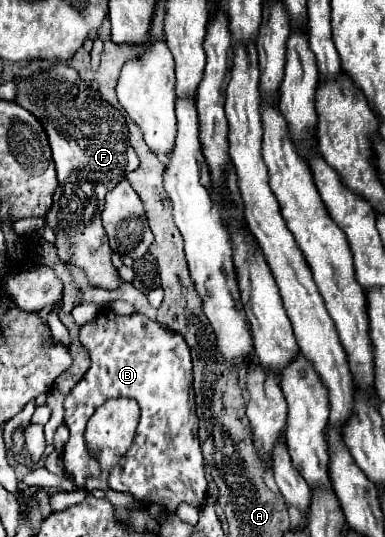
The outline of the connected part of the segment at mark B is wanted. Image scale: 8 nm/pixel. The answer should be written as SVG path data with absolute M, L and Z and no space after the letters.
M102 311L94 323L88 323L80 327L80 343L90 351L92 365L84 373L84 377L76 383L76 387L66 395L64 401L64 423L70 429L70 439L64 445L62 461L64 471L70 475L70 479L84 487L86 477L94 471L94 463L90 455L86 453L84 445L84 427L90 419L90 415L112 397L128 397L138 401L140 405L140 423L136 427L136 437L132 441L132 447L128 453L120 459L114 469L110 469L108 475L108 487L120 493L132 495L142 505L160 505L168 513L174 513L180 503L188 503L194 507L200 507L206 499L208 491L208 479L204 473L204 457L198 441L198 415L194 409L194 393L192 393L192 359L190 349L182 337L176 333L170 333L160 323L148 319L142 313L136 315L118 315L114 311Z

